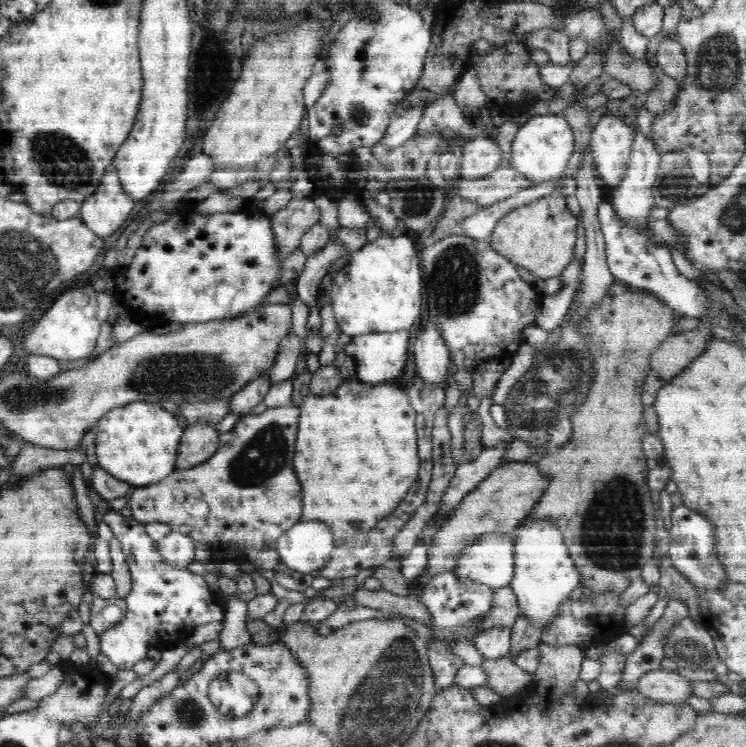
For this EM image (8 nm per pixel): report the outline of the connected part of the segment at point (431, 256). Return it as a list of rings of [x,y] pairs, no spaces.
[[[451,234],[425,246],[422,251],[423,287],[428,295],[429,322],[435,322],[441,336],[450,349],[451,361],[456,368],[466,368],[469,372],[486,358],[517,352],[522,344],[522,330],[526,324],[535,324],[540,300],[532,284],[525,282],[517,272],[517,266],[503,254],[494,250],[488,239],[475,239],[468,235]]]

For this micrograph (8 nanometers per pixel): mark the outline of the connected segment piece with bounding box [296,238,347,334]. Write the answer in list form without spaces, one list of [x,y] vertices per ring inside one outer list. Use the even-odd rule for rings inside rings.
[[[337,238],[328,240],[324,248],[307,259],[304,271],[298,278],[296,291],[300,300],[309,307],[307,329],[309,334],[316,334],[322,328],[320,309],[317,308],[320,284],[324,276],[329,273],[332,263],[347,253],[343,243]]]

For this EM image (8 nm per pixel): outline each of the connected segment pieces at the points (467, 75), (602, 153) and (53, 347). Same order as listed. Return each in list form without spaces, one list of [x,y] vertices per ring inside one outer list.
[[[470,66],[459,76],[453,96],[463,114],[471,115],[487,106],[487,96],[479,81],[478,73]]]
[[[616,116],[602,117],[591,134],[590,156],[594,156],[599,182],[608,191],[620,186],[624,168],[631,160],[634,128]]]
[[[91,280],[86,281],[84,288],[70,290],[59,296],[53,306],[42,315],[40,321],[28,330],[26,338],[26,350],[30,350],[28,354],[52,356],[61,362],[90,356],[100,336],[101,323],[96,318],[97,307],[97,293]]]

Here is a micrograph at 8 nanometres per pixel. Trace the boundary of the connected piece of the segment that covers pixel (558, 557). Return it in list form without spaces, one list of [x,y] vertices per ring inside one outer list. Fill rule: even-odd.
[[[547,518],[524,522],[522,526],[517,527],[514,538],[514,576],[509,585],[516,595],[520,616],[524,615],[528,622],[540,626],[544,632],[565,598],[570,597],[570,592],[580,585],[580,573],[572,561],[562,531]]]

